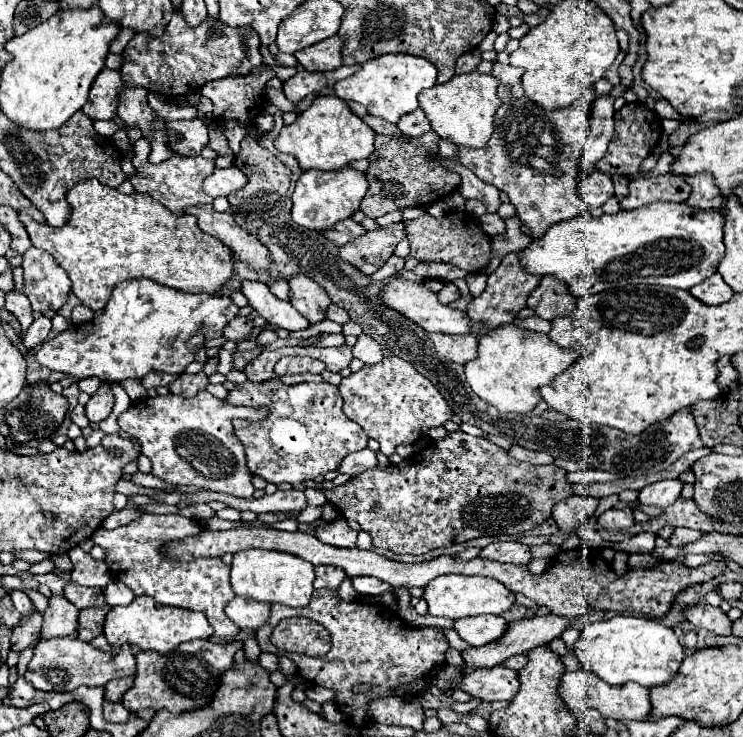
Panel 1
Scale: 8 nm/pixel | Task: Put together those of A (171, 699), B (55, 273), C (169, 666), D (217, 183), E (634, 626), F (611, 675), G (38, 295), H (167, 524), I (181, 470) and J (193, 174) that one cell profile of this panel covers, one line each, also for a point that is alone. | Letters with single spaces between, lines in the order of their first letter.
A C
B G
D
E F
H
I
J

